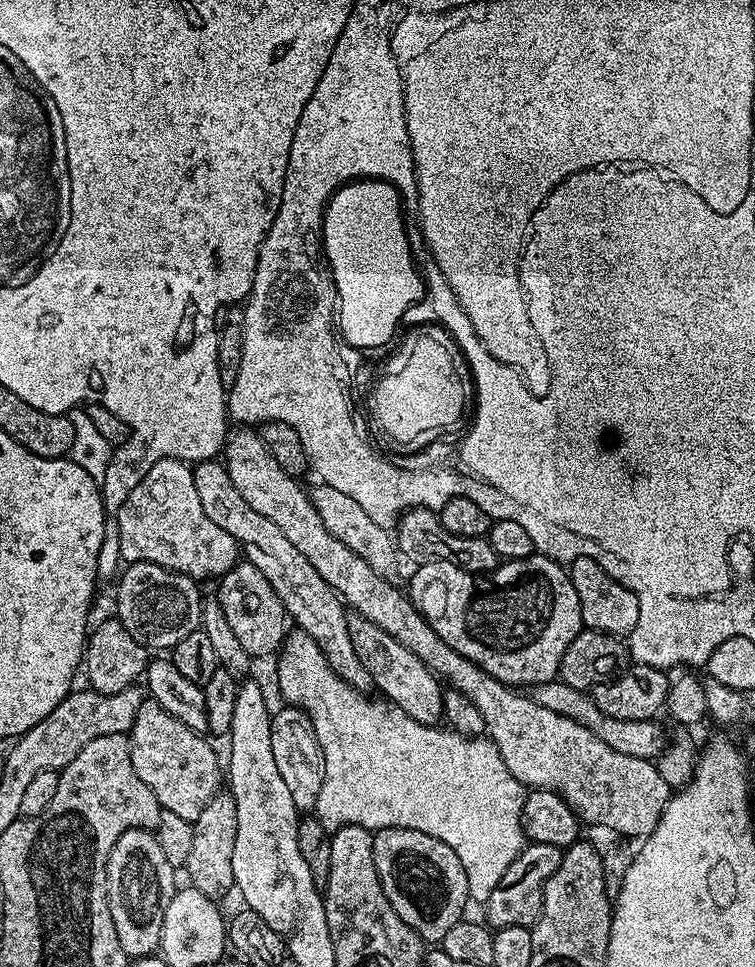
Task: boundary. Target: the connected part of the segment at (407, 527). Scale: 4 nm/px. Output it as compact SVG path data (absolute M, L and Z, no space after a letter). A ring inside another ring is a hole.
M431 508L408 509L395 525L394 539L399 555L403 559L405 556L413 560L416 566L426 562L450 562L467 572L491 574L502 563L487 538L462 538L462 534L450 534L450 530L442 526L439 515Z

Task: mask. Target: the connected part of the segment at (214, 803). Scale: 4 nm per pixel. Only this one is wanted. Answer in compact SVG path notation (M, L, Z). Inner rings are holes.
M231 791L217 792L210 802L206 802L206 810L198 814L193 823L194 846L190 846L190 858L186 865L186 873L190 879L191 887L202 894L206 894L214 901L219 901L228 891L233 891L234 885L234 838L238 838L238 810Z

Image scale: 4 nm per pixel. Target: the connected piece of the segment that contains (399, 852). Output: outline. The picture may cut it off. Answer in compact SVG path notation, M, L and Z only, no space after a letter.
M382 828L373 835L374 870L378 870L378 878L382 882L382 890L394 906L394 914L420 935L425 942L438 942L446 938L446 930L460 920L465 919L464 907L470 904L468 895L468 879L466 870L462 870L462 862L458 862L458 854L446 846L438 838L430 838L430 834L422 834L417 828Z

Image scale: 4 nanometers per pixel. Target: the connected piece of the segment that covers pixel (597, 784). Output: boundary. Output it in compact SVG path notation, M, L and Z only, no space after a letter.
M240 426L229 431L222 449L222 463L230 474L230 482L234 482L238 494L242 494L242 498L246 498L246 502L250 502L250 506L258 510L258 514L270 518L270 522L274 522L274 526L278 526L278 530L286 534L286 539L300 553L306 554L306 562L310 562L310 566L318 570L320 577L339 594L341 600L355 612L355 615L362 616L382 630L386 630L386 634L390 634L394 642L402 642L406 650L418 654L420 661L434 673L438 681L446 682L447 687L466 694L466 698L470 698L470 702L478 706L478 711L482 713L487 739L491 740L492 745L498 750L502 762L506 762L506 770L510 770L510 774L514 774L514 778L518 778L518 782L524 785L525 789L550 790L562 796L585 825L597 824L600 828L621 832L624 835L621 837L624 838L646 837L658 826L662 810L668 805L670 789L666 778L658 774L653 761L630 758L630 754L618 754L618 750L606 746L606 742L602 742L602 738L598 738L598 734L594 734L586 726L562 714L554 714L554 710L546 710L546 706L538 706L531 695L521 694L498 682L489 672L482 671L474 662L458 654L458 650L446 646L446 642L442 642L442 638L434 634L424 615L412 604L411 597L403 587L395 588L389 577L376 573L363 558L358 558L358 554L354 554L354 550L350 550L350 546L342 546L342 542L338 542L338 538L334 538L326 530L326 526L322 526L322 518L318 518L318 512L314 510L306 488L304 492L303 486L300 485L301 481L295 476L288 476L282 470L282 466L274 462L274 454L266 450L266 442L262 442L259 431L248 426Z

